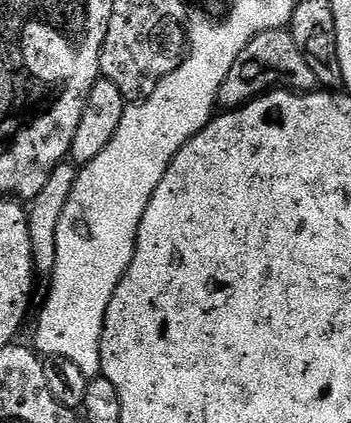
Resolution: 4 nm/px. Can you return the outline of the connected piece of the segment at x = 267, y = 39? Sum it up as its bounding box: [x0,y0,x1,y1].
[218,30,318,109]

